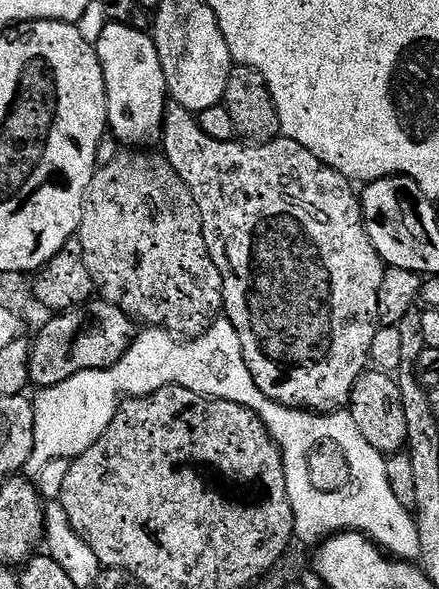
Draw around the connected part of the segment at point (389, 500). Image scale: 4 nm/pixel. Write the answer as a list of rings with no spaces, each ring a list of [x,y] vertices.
[[[227,317],[217,318],[216,322],[208,328],[205,335],[197,339],[177,341],[167,331],[159,329],[144,329],[133,339],[130,349],[112,367],[104,371],[83,371],[66,381],[53,387],[45,387],[35,396],[32,408],[34,409],[34,449],[30,453],[30,461],[25,465],[23,474],[28,477],[37,477],[48,466],[52,459],[71,461],[77,455],[86,453],[100,440],[102,433],[110,425],[113,414],[122,402],[122,397],[139,397],[153,395],[158,389],[175,385],[185,387],[199,395],[207,395],[209,399],[234,401],[242,405],[251,414],[262,421],[262,425],[270,433],[270,437],[280,449],[280,462],[284,464],[286,473],[286,493],[290,497],[290,505],[294,509],[295,538],[304,543],[316,545],[325,537],[342,531],[359,531],[361,535],[368,536],[377,547],[387,554],[405,561],[419,560],[418,529],[413,512],[398,502],[390,489],[390,481],[386,481],[385,456],[381,455],[362,433],[358,433],[358,425],[354,425],[354,417],[347,410],[331,412],[332,419],[332,447],[336,455],[344,459],[344,463],[307,463],[304,458],[312,449],[328,439],[328,423],[323,414],[315,411],[301,411],[294,407],[283,407],[281,403],[270,401],[258,385],[254,385],[254,377],[250,377],[246,361],[242,357],[242,341],[238,341],[238,333]]]

